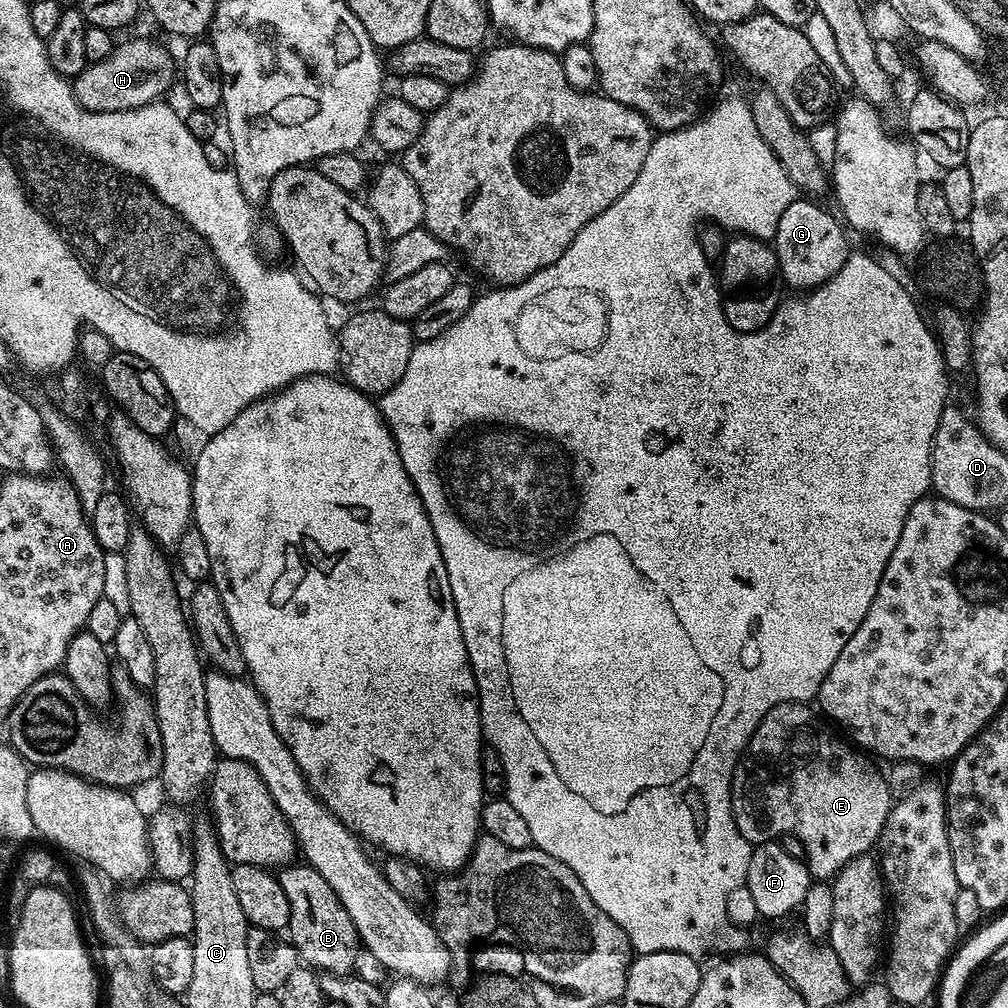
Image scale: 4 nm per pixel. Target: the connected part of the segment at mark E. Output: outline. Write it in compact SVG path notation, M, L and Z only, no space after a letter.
M804 702L779 704L766 714L766 718L762 718L758 730L754 730L750 742L744 747L744 754L740 757L736 772L732 776L732 813L742 838L749 840L753 846L779 841L780 836L784 834L797 835L801 839L802 846L805 847L803 859L808 865L808 871L811 872L813 881L828 882L835 878L852 859L869 855L877 847L882 830L886 826L886 818L892 813L894 795L892 796L892 788L888 785L887 778L871 764L873 761L863 751L853 747L847 739L839 740L838 737L832 735L831 730L833 731L833 729L815 711L812 713L808 708L811 707Z

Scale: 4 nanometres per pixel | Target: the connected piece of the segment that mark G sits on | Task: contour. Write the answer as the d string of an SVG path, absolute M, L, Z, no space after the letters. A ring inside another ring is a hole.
M798 198L786 206L786 214L778 218L774 237L774 255L780 264L780 275L785 285L793 284L796 290L811 290L827 282L848 260L848 236L845 225L835 220L824 208L811 204L811 199Z

